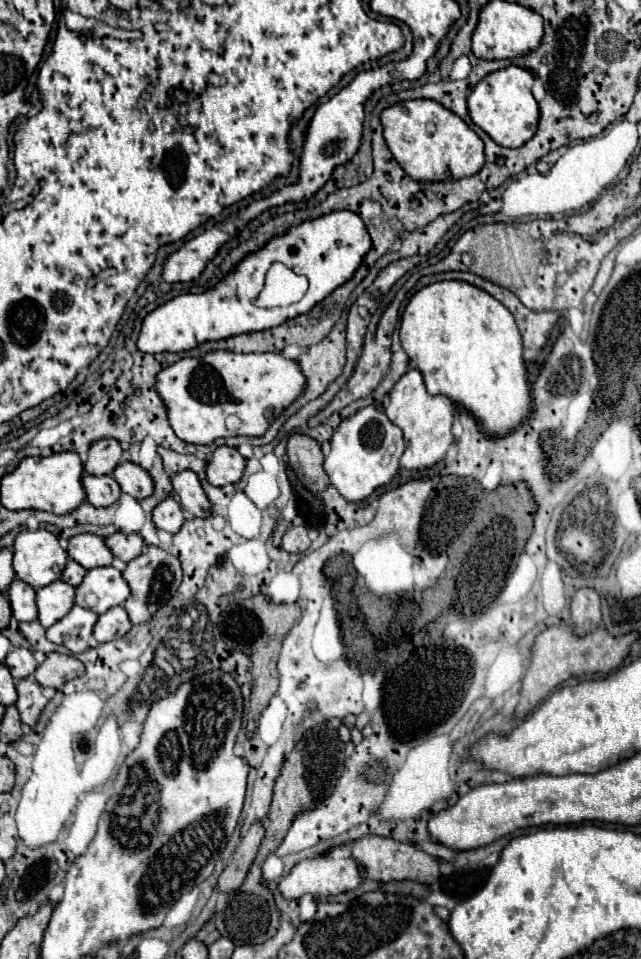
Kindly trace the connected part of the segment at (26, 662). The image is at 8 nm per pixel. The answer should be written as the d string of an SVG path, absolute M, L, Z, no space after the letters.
M14 648L6 656L6 666L10 668L10 672L16 680L22 680L22 678L28 678L30 674L36 672L38 662L34 660L34 656L28 648Z

